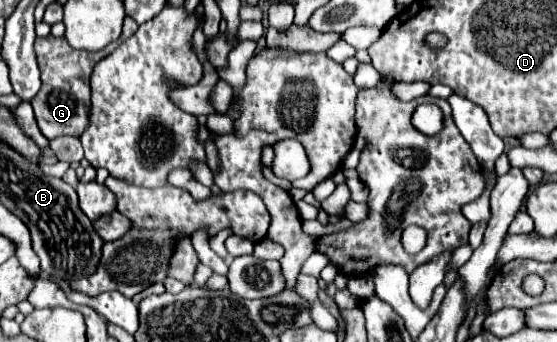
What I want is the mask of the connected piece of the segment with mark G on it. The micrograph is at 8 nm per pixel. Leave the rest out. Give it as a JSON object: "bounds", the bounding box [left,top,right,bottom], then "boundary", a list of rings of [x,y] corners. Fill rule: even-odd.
{"bounds":[31,17,139,139],"boundary":[[[125,17],[121,39],[109,43],[103,51],[97,51],[97,53],[73,49],[73,47],[69,47],[69,43],[65,39],[57,39],[53,35],[35,41],[35,55],[37,55],[37,63],[41,69],[43,85],[41,85],[39,93],[31,99],[31,105],[35,109],[37,125],[47,139],[57,139],[63,135],[79,137],[85,131],[85,127],[89,125],[89,103],[91,103],[89,77],[91,77],[93,65],[101,57],[107,57],[113,49],[117,49],[117,43],[121,45],[125,39],[129,39],[137,31],[137,27],[139,25],[131,17]]]}

